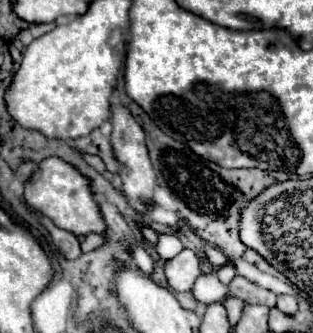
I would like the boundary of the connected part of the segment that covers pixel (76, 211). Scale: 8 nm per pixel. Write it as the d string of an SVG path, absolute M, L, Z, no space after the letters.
M48 157L42 163L38 163L32 177L24 183L24 201L30 209L46 215L48 219L52 219L56 227L70 231L76 237L86 233L104 235L104 219L94 201L88 179L82 177L70 163L58 157Z

